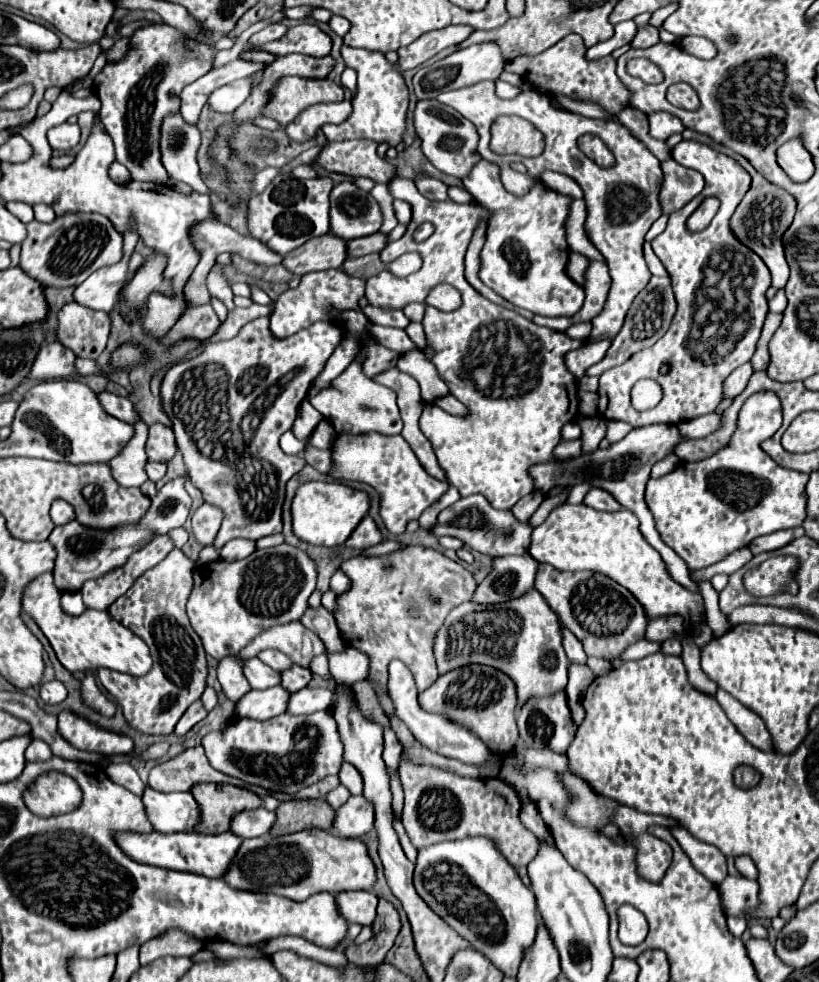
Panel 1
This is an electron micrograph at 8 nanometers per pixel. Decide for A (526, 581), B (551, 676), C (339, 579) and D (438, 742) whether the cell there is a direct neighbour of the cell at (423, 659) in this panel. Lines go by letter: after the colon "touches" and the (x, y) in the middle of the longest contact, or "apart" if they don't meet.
A: touches (474, 592)
B: touches (436, 632)
C: touches (350, 582)
D: touches (407, 666)

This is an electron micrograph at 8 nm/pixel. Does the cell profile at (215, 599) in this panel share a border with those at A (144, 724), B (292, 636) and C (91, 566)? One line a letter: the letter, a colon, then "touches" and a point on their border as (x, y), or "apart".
A: touches (188, 616)
B: touches (267, 629)
C: apart

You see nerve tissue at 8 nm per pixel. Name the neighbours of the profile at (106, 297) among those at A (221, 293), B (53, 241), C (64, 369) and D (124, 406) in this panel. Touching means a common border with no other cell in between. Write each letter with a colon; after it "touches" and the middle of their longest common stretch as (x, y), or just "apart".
A: apart
B: touches (107, 265)
C: apart
D: apart

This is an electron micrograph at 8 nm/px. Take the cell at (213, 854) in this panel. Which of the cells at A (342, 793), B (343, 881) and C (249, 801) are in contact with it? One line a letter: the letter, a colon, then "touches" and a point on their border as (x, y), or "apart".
A: apart
B: touches (233, 859)
C: touches (211, 834)

